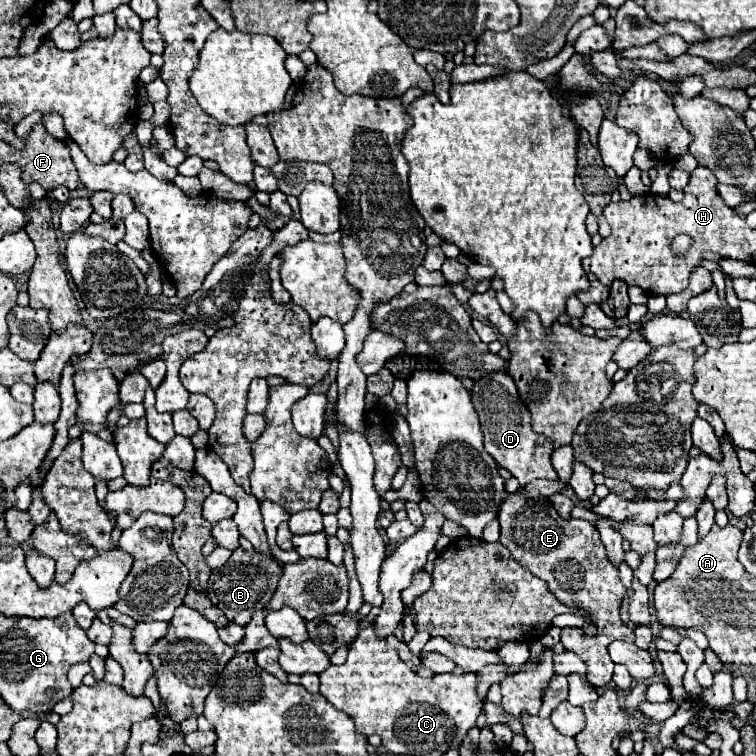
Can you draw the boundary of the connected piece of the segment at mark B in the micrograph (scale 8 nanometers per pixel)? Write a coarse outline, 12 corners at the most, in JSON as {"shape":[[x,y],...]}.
{"shape":[[237,547],[207,595],[245,627],[281,575],[271,555]]}

